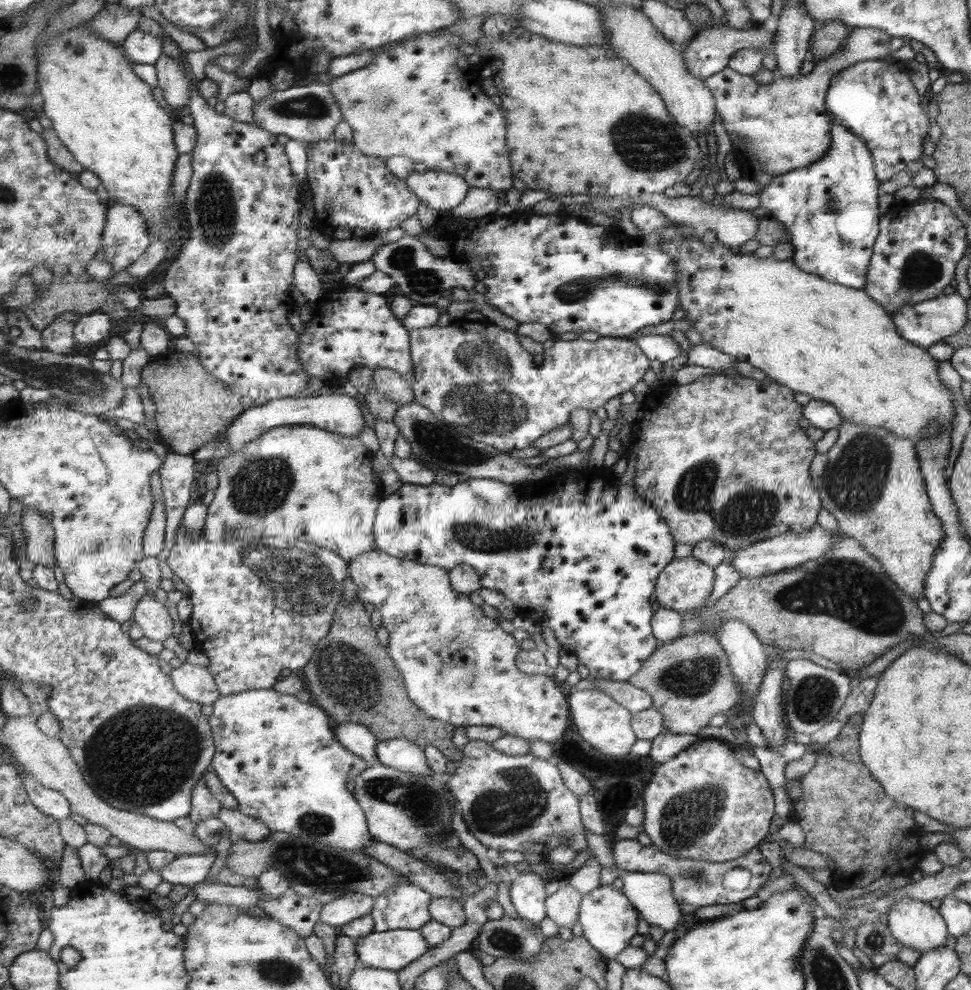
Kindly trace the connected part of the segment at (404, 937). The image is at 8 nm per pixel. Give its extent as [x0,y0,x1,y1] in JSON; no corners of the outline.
[358,929,430,972]

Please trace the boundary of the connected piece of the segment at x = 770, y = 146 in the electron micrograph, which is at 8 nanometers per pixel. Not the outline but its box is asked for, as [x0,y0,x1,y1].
[706,28,892,175]

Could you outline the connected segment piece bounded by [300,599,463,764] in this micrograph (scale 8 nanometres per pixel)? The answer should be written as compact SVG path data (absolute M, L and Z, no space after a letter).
M357 599L352 605L344 605L344 601L341 601L339 608L336 609L330 632L316 647L316 658L312 658L312 662L303 666L300 672L302 678L306 678L306 684L316 698L316 704L324 706L323 710L328 710L328 715L331 715L337 724L354 722L367 726L372 734L375 734L378 742L404 738L420 749L425 750L428 746L434 746L447 761L460 763L463 756L462 748L457 748L452 742L456 726L428 717L410 698L407 687L404 686L403 675L400 674L394 660L390 660L390 656L386 654L386 648L380 644L376 630L372 626L372 613L368 612L368 606L364 606L364 603Z

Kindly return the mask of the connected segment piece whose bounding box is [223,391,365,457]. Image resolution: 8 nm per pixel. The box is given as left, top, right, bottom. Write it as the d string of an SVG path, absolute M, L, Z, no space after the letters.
M342 391L312 397L277 398L264 403L262 406L251 406L227 428L223 435L230 442L230 451L225 457L234 451L243 449L248 441L268 432L272 428L292 424L308 424L321 427L324 430L348 437L358 437L361 430L365 428L364 412L360 407L360 402Z

